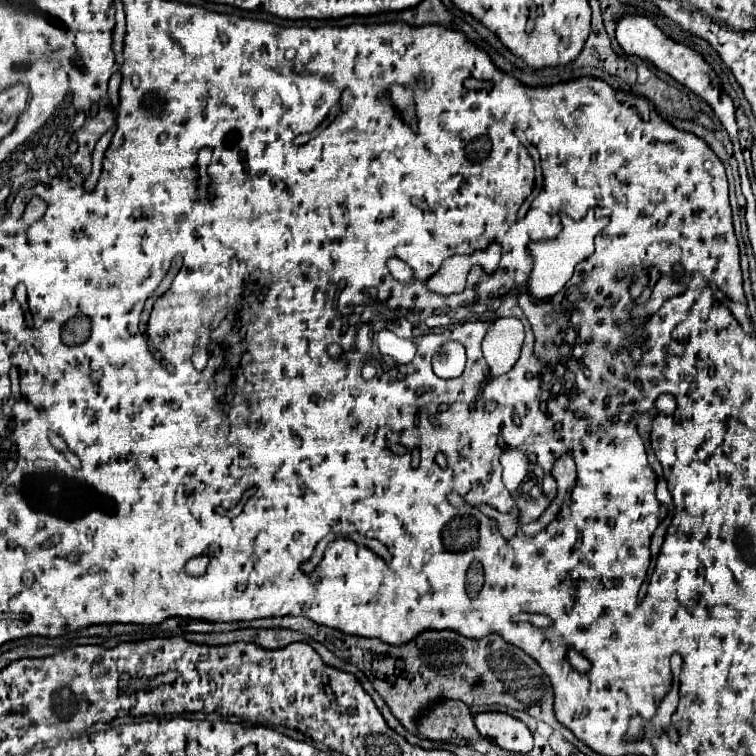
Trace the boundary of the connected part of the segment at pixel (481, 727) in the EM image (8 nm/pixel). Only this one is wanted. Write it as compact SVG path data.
M484 712L484 714L476 714L474 722L476 722L478 732L486 740L490 740L492 744L496 744L504 750L526 754L534 746L528 726L524 722L512 718L510 714Z

